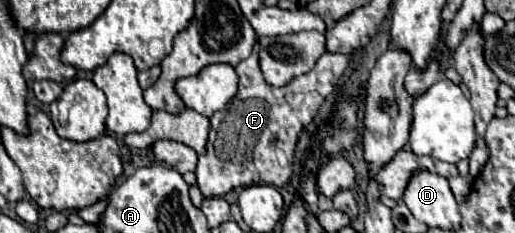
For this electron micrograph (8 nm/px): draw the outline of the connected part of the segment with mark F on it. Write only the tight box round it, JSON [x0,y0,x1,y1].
[195,46,353,196]

